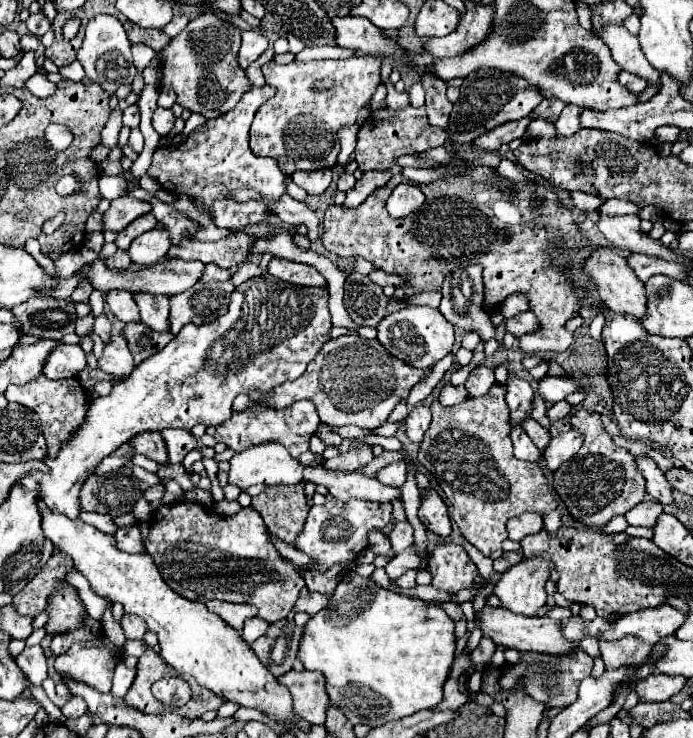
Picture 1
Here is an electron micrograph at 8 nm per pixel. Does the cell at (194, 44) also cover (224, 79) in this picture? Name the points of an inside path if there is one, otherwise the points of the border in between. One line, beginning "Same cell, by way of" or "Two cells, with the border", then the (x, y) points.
Same cell, by way of (207, 63)

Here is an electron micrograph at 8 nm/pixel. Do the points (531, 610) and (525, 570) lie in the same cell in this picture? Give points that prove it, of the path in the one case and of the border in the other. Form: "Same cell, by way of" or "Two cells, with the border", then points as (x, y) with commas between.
Same cell, by way of (533, 591)

